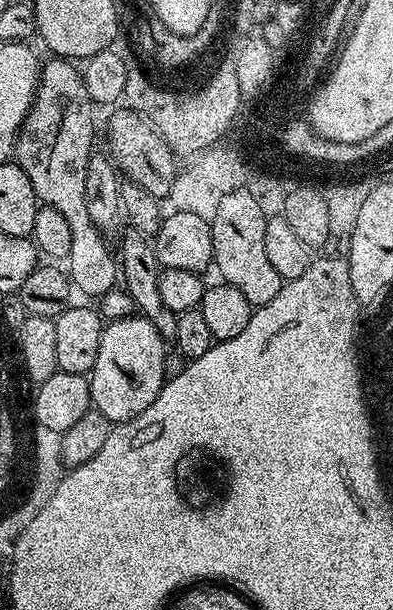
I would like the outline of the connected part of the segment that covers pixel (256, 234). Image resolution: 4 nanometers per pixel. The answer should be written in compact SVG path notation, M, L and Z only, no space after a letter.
M238 189L226 195L217 207L217 213L211 217L212 223L212 260L215 268L220 268L223 284L238 287L253 307L270 303L278 295L281 279L274 271L270 259L266 256L266 223L261 218L260 198L255 192Z

